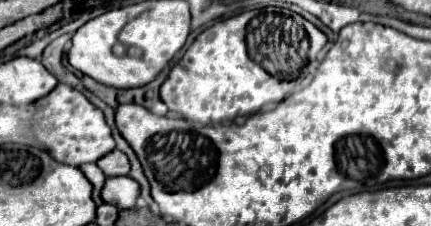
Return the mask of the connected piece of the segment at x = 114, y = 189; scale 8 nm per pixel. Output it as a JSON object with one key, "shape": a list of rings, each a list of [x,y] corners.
{"shape":[[[124,175],[124,177],[108,177],[102,187],[102,199],[118,209],[132,209],[140,195],[138,183]]]}

